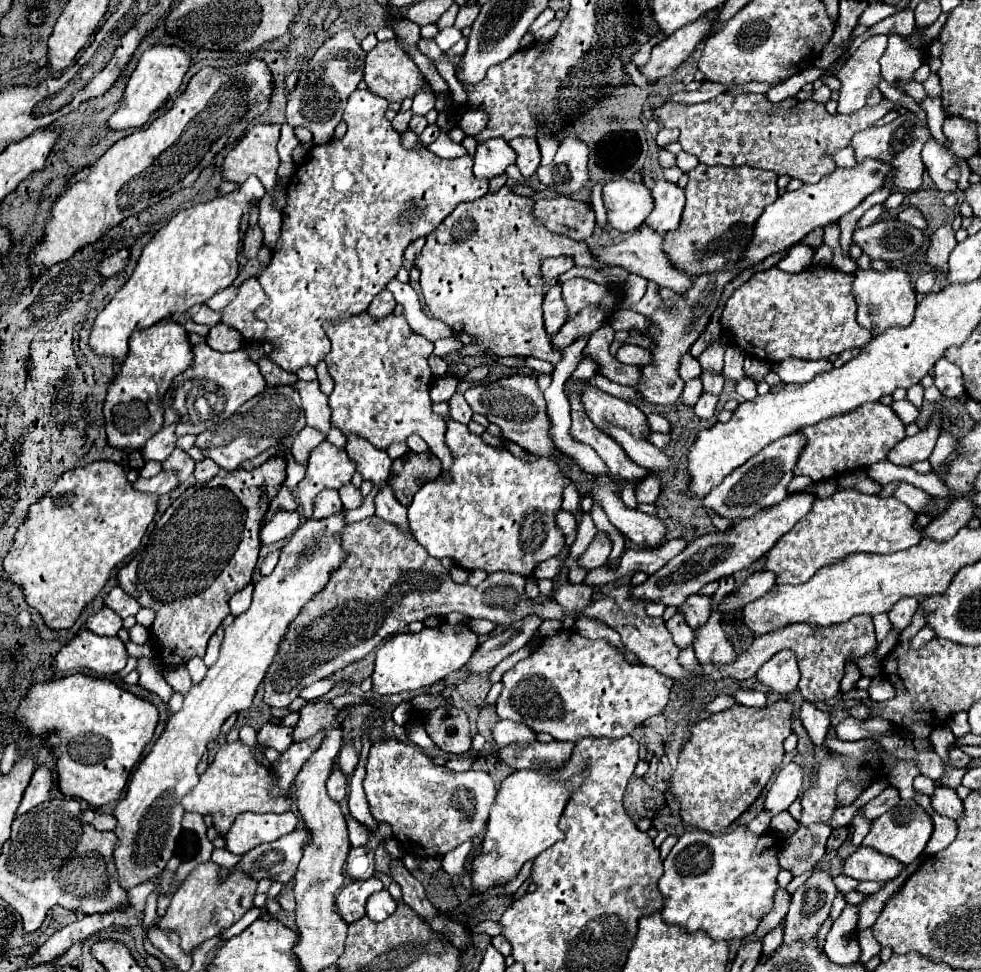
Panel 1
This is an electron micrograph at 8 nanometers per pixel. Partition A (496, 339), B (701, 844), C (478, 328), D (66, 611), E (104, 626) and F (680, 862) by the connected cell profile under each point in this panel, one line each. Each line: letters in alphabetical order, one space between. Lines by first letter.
A C
B F
D
E

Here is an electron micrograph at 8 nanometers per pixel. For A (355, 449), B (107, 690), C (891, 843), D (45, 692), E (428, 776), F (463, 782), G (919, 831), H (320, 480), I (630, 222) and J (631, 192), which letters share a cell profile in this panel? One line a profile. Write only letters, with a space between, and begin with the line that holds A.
A
B D
C G
E F
H
I J

